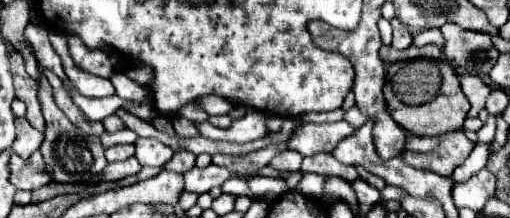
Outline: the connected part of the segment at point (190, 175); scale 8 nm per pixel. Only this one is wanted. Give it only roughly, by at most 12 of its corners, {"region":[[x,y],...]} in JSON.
{"region":[[220,166],[184,172],[184,190],[210,192],[228,178],[250,180]]}

